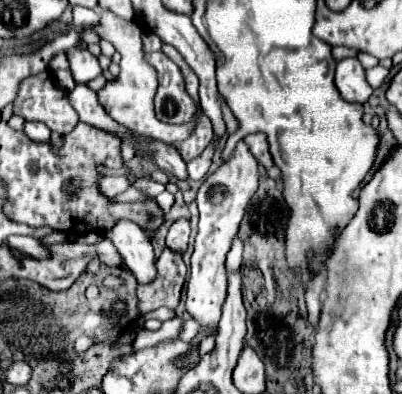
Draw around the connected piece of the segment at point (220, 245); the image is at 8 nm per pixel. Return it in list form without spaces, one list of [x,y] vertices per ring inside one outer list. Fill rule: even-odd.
[[[240,141],[234,153],[224,161],[224,165],[220,165],[212,175],[208,175],[202,187],[198,189],[200,223],[198,223],[198,235],[196,235],[192,263],[190,263],[190,279],[186,287],[186,311],[192,319],[200,323],[200,333],[190,341],[192,347],[198,347],[204,337],[214,335],[216,331],[218,317],[222,315],[222,305],[226,301],[226,287],[228,287],[224,259],[226,259],[232,239],[238,233],[238,225],[250,207],[256,187],[258,187],[258,161],[246,149],[246,143]],[[214,187],[224,189],[224,199],[220,203],[212,203],[208,197],[210,189]]]

